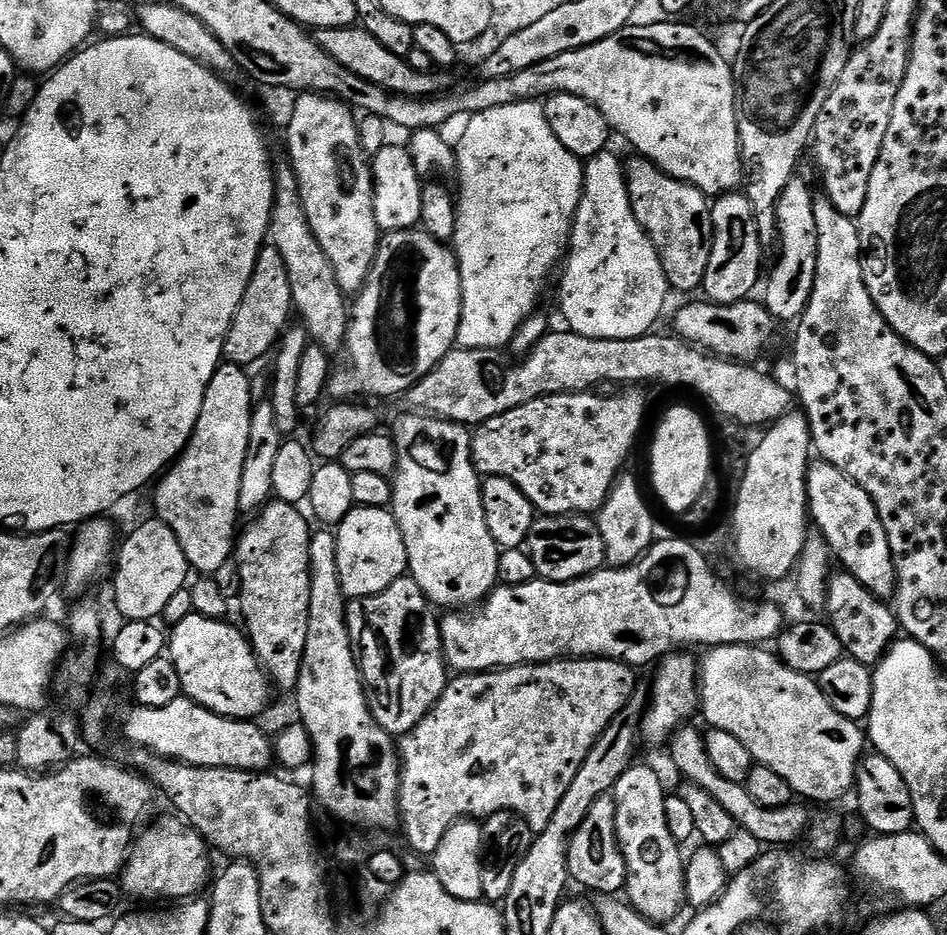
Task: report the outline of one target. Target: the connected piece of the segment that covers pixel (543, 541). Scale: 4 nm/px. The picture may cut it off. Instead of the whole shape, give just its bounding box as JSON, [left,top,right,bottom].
[526,514,606,584]

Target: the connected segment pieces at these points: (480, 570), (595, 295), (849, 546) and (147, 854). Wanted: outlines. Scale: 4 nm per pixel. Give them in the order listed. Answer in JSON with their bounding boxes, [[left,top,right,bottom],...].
[[390,410,501,610],[560,150,670,338],[808,462,896,601],[122,818,210,902]]

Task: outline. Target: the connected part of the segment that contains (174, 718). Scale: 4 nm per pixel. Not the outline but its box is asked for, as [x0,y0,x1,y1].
[124,694,274,772]

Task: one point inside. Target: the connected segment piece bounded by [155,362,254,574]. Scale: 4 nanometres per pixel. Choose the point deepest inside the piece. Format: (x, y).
(197, 497)

